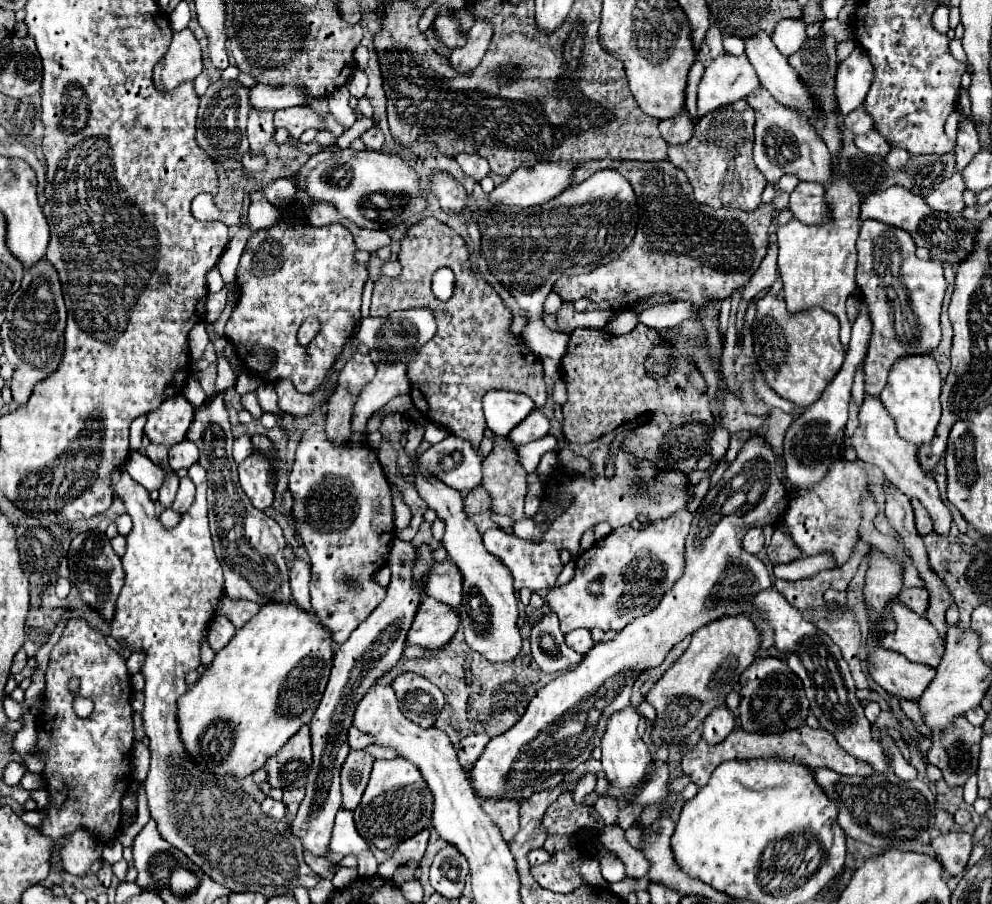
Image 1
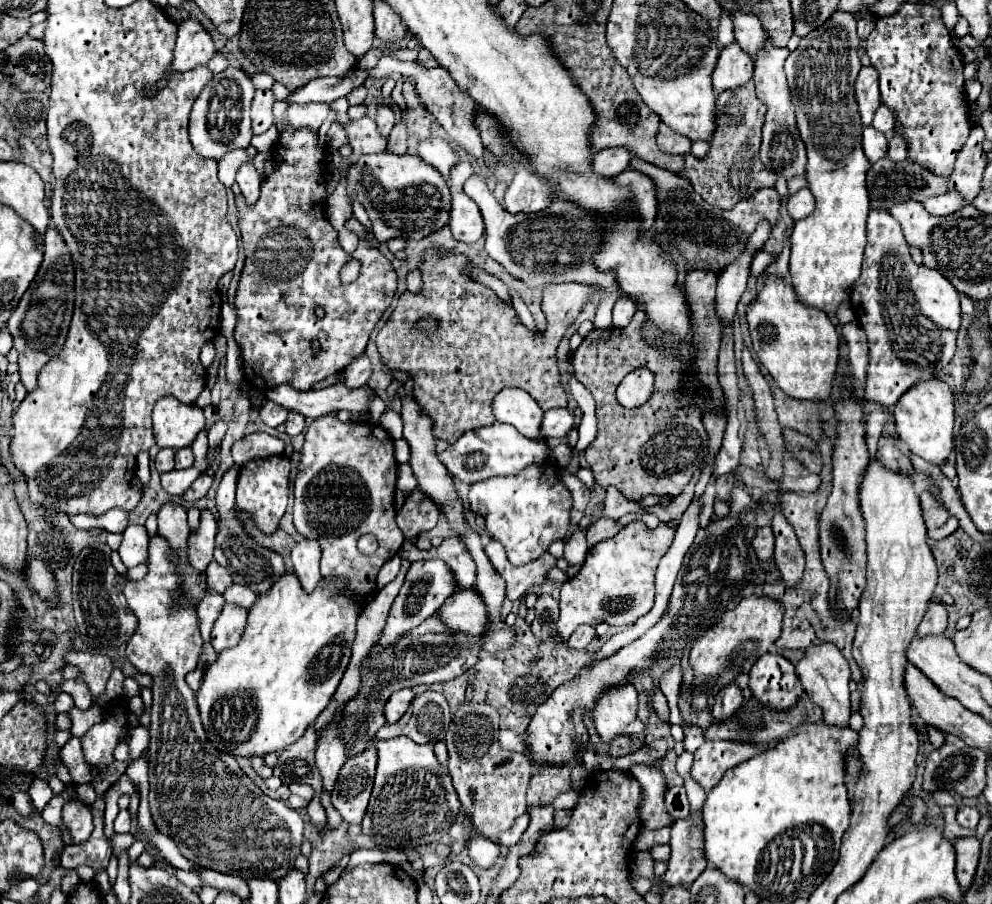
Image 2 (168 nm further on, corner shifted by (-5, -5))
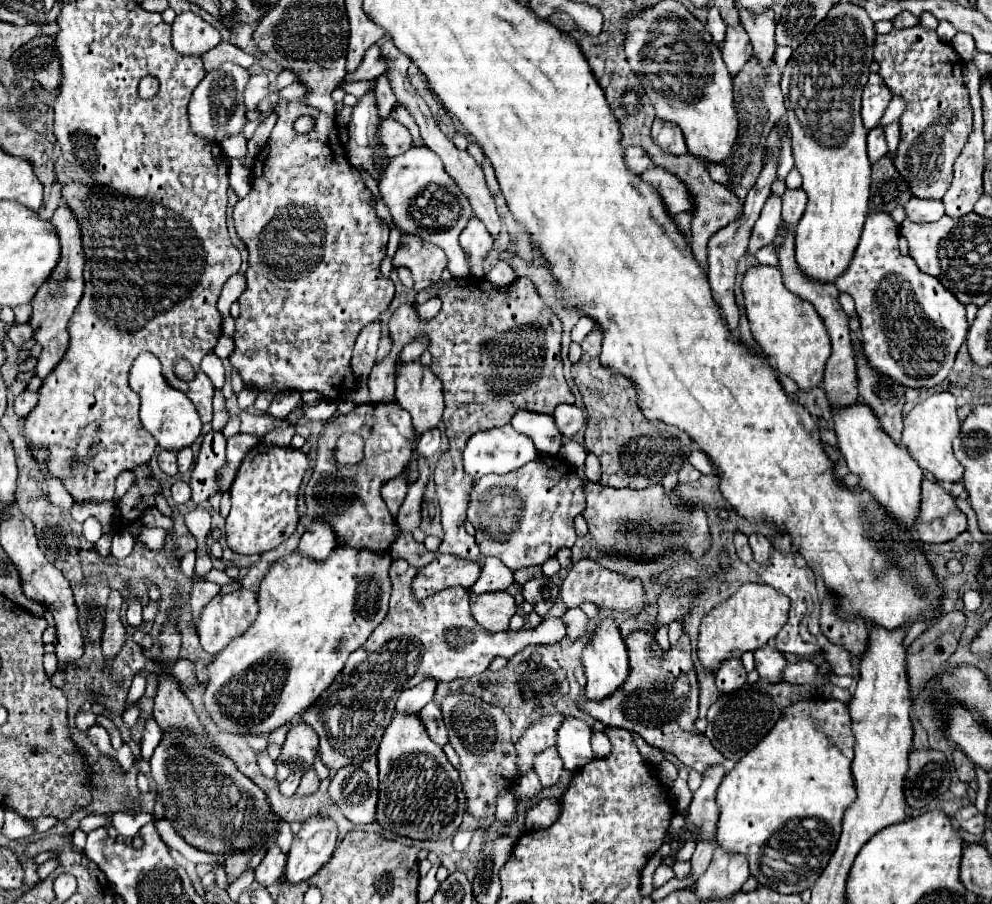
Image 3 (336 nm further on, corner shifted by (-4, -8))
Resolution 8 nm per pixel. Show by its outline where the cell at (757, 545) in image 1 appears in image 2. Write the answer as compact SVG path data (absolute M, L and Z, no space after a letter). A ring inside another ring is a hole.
M770 526L758 528L756 538L752 540L752 546L754 546L754 550L756 550L756 554L758 554L758 558L762 562L770 560L772 554L774 554L774 534L772 534L772 528Z

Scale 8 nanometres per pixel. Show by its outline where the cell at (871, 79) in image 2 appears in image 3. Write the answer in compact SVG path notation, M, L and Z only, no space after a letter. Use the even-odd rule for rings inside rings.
M871 73L869 81L863 89L863 105L861 105L861 117L863 117L863 125L867 129L873 129L879 125L881 115L885 113L885 107L891 101L891 91L885 85L885 81L881 79L881 75Z

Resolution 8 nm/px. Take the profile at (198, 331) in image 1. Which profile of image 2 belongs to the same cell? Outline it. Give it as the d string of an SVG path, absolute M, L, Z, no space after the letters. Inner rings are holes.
M206 342L206 344L202 346L202 350L200 350L200 362L202 362L202 366L208 368L208 366L214 362L214 358L216 358L214 344L212 344L212 342Z

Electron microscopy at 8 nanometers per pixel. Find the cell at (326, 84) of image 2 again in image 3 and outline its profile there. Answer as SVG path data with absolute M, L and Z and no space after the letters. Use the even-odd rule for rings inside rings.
M373 45L373 47L367 51L361 67L359 67L355 73L349 73L345 79L347 79L347 81L371 81L371 79L377 79L379 75L383 75L387 69L389 69L389 63L387 63L387 59L381 55L379 45Z

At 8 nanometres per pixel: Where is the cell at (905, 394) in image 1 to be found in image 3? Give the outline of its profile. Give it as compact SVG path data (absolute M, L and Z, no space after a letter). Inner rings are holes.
M933 393L903 417L903 445L917 459L921 469L931 473L931 477L939 483L959 483L963 479L965 469L951 449L951 441L959 433L959 427L961 423L957 417L955 397L951 393Z

